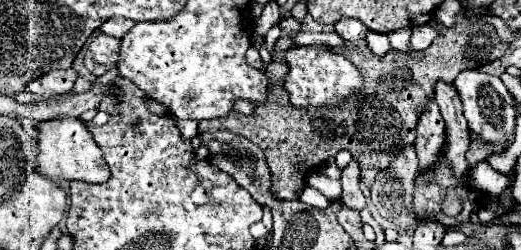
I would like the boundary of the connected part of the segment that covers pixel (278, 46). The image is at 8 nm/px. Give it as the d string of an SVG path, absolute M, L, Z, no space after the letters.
M285 18L285 20L281 20L281 36L279 36L279 40L275 42L275 54L273 56L277 56L279 60L281 60L281 50L285 48L291 48L291 46L295 46L295 42L291 40L291 18Z

